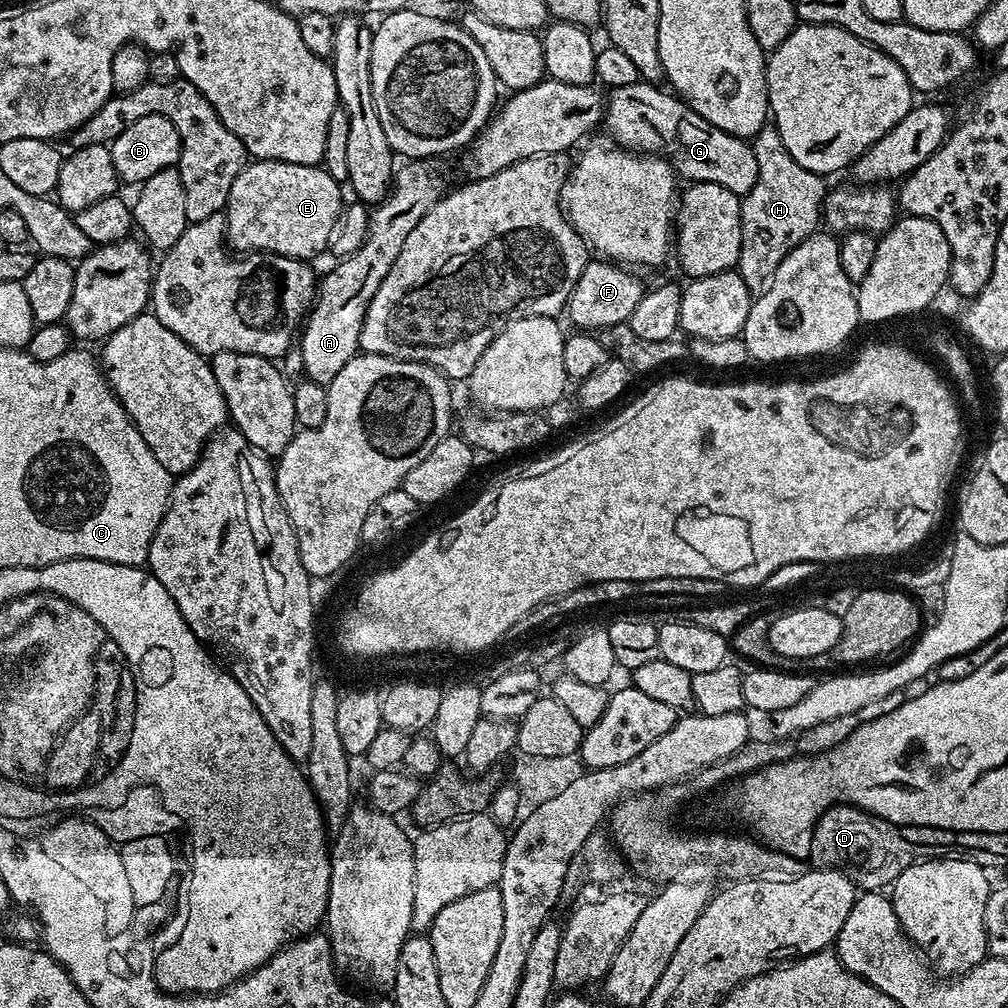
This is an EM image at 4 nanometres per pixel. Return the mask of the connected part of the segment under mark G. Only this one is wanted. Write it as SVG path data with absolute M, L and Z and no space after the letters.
M641 82L611 89L602 120L605 125L608 123L612 127L610 134L617 145L630 152L655 154L667 160L677 177L684 179L685 176L688 182L714 182L718 186L726 186L726 190L741 198L754 190L754 182L758 182L758 158L754 158L751 143L734 134L726 134L726 130L718 130L718 126L710 126L702 114L694 111L679 96L656 87L660 86L652 82Z

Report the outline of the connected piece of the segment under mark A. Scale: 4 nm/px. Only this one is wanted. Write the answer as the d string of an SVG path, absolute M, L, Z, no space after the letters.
M412 158L395 169L390 191L379 204L371 209L368 217L368 238L354 254L343 257L329 270L318 284L318 307L307 317L298 336L298 347L304 363L303 375L309 380L327 386L360 352L360 335L370 298L378 290L382 278L394 266L394 258L402 254L406 234L422 222L422 218L445 195L444 180L432 169L428 158Z

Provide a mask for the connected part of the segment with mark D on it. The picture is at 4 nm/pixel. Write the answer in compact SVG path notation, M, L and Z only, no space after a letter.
M836 804L827 808L818 818L810 838L807 859L817 868L848 869L855 883L864 890L887 889L910 866L921 860L951 860L965 855L965 849L957 842L952 845L915 845L903 837L901 829L851 804Z

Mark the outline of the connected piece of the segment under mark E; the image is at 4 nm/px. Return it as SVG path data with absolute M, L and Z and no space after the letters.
M253 159L245 164L244 169L234 178L234 186L230 186L230 194L226 205L226 240L229 245L232 244L239 253L247 253L249 250L254 252L276 252L279 256L289 256L295 260L311 261L311 256L316 256L321 251L327 249L330 242L330 232L334 230L334 222L338 222L338 214L346 207L346 200L340 197L342 184L336 181L328 173L324 166L314 164L295 164L294 162L282 162L281 160L258 160Z

